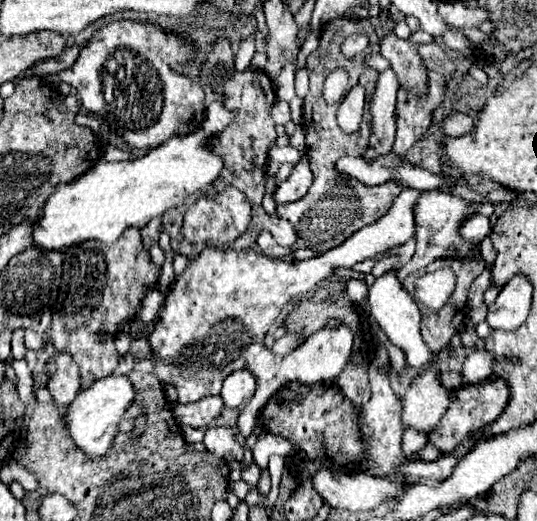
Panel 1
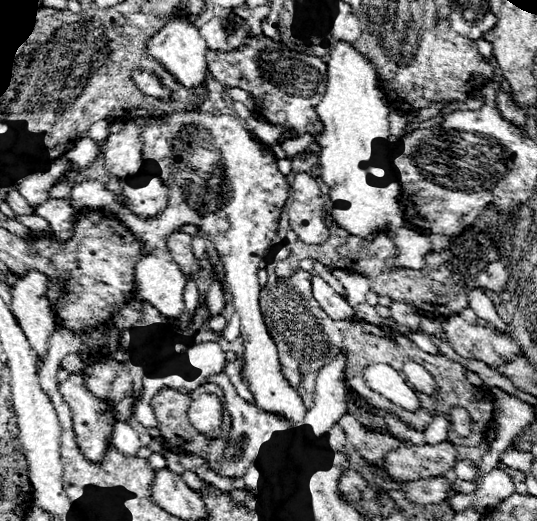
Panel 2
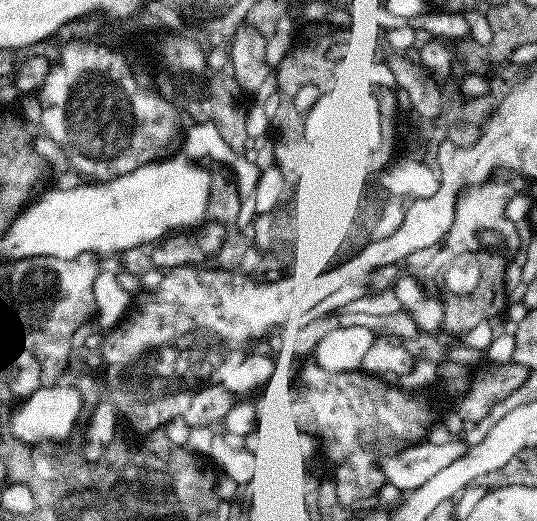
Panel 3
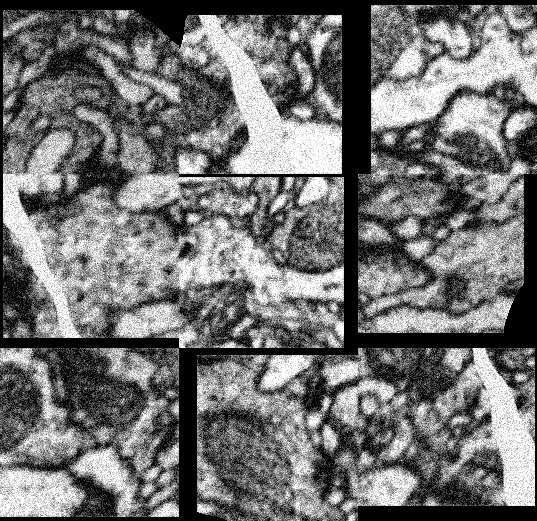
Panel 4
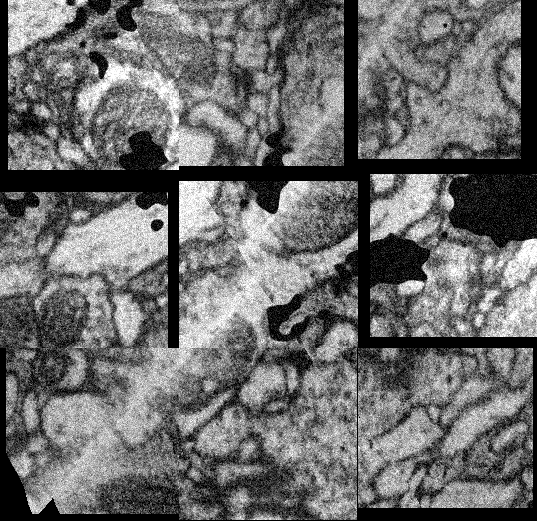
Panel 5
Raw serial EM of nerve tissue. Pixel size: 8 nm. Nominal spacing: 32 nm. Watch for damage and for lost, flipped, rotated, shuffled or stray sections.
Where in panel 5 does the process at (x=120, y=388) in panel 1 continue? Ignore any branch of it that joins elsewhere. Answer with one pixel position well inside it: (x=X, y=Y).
(x=70, y=419)

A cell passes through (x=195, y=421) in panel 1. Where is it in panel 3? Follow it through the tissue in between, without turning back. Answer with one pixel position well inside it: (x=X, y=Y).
(x=205, y=408)

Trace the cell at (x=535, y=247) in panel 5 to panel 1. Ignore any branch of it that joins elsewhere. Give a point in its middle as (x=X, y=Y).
(x=511, y=308)

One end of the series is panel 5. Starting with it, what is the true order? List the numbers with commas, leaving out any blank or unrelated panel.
5, 4, 3, 2, 1

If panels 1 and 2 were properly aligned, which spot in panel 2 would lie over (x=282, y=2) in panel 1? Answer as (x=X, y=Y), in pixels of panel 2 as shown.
(x=519, y=361)

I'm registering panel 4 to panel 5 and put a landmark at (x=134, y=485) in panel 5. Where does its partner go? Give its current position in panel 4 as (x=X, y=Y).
(x=245, y=424)

